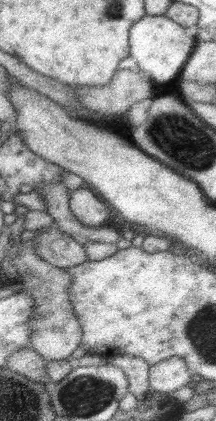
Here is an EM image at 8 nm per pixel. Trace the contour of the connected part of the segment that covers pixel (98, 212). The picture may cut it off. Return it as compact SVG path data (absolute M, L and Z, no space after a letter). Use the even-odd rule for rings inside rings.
M77 188L69 192L69 210L83 228L103 226L111 212L111 208L87 188Z

